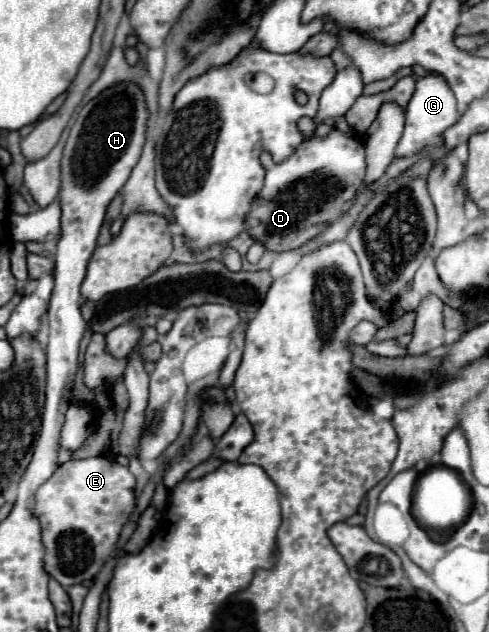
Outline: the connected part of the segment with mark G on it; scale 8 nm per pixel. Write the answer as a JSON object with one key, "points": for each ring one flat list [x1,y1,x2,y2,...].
{"points":[[424,74,416,80,416,90,408,102,406,108,406,128,404,134,396,146,396,156,406,156,406,154,416,154,416,152,428,152,420,162,424,160,438,160,444,156,444,152,438,152,436,148,440,146,440,136,446,128,456,124,460,118,456,110,456,96,450,88,450,84,436,74]]}

